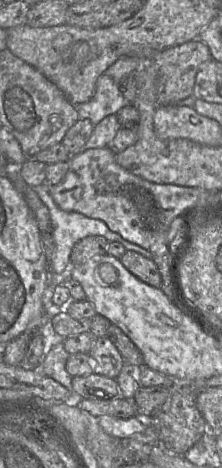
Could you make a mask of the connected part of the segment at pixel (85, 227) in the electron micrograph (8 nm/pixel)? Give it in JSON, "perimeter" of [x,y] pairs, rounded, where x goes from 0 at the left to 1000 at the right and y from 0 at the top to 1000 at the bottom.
{"perimeter":[[[207,387],[185,395],[144,402],[167,412],[180,427],[207,440],[221,453],[234,479],[234,504],[248,521],[248,538],[230,558],[225,581],[248,590],[266,590],[266,596],[311,594],[311,573],[320,571],[315,543],[324,530],[356,513],[392,504],[459,504],[491,517],[541,519],[572,536],[626,541],[653,551],[689,556],[689,545],[671,536],[563,513],[536,500],[500,494],[464,472],[387,464],[374,457],[347,453],[302,453],[270,447],[221,412],[225,397]]]}

